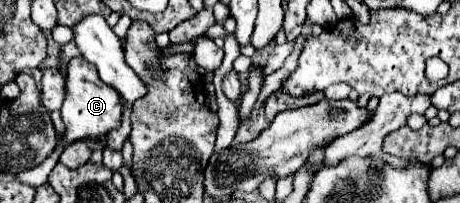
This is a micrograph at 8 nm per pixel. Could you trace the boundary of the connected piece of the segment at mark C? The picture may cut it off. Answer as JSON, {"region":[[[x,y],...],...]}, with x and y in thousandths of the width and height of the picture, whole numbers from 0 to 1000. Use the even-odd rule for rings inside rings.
{"region":[[[159,281],[150,300],[150,369],[146,369],[146,468],[133,527],[133,586],[141,616],[137,675],[146,695],[172,695],[172,685],[211,685],[233,665],[241,635],[254,635],[263,616],[267,567],[267,498],[254,438],[241,419],[228,419],[220,379],[211,379],[211,330],[193,320],[180,281]]]}

